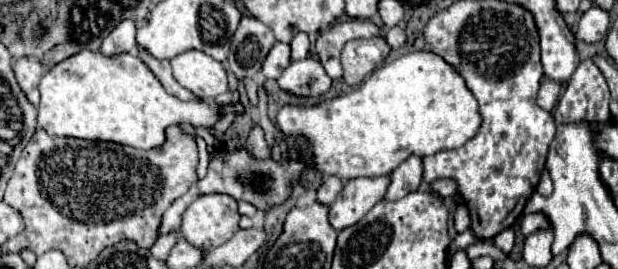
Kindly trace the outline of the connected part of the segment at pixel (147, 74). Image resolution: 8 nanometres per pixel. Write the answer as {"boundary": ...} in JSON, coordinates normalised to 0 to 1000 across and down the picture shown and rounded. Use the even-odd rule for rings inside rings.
{"boundary":[[[133,190],[120,212],[110,212],[107,227],[84,249],[65,301],[65,398],[61,398],[61,457],[71,472],[81,502],[91,509],[126,509],[126,517],[146,517],[146,524],[184,524],[194,539],[210,539],[220,554],[256,554],[269,524],[269,480],[275,465],[311,465],[311,472],[333,472],[340,494],[346,494],[346,465],[369,420],[392,428],[395,398],[388,383],[369,383],[356,390],[343,375],[291,375],[265,338],[259,301],[249,286],[249,271],[233,242],[230,219],[210,197],[197,197],[188,212],[168,212],[162,190]]]}

